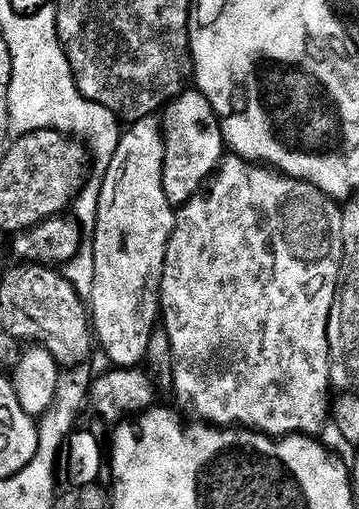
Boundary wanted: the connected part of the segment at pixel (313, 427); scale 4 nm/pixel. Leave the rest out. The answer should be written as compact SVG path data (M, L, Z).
M228 157L221 162L218 170L207 180L206 189L193 195L190 202L185 203L179 208L176 216L176 232L172 234L172 239L168 245L168 252L165 255L164 276L161 279L160 287L160 310L162 312L162 325L164 323L164 331L168 334L168 343L172 346L172 379L176 382L176 391L184 399L192 402L192 407L197 411L199 418L209 425L231 428L233 425L239 425L244 429L251 429L273 437L287 437L289 435L307 435L309 437L319 436L319 431L323 429L324 422L330 419L330 399L328 401L324 394L330 391L330 369L332 368L332 358L330 357L330 345L328 344L328 318L325 315L316 315L320 307L312 305L314 291L312 286L316 283L320 271L316 266L327 257L332 251L332 242L340 239L340 221L342 218L341 208L338 206L337 200L331 199L326 193L322 193L314 185L310 185L301 179L292 179L289 175L282 175L279 171L267 166L261 165L255 161L241 159L239 157Z

